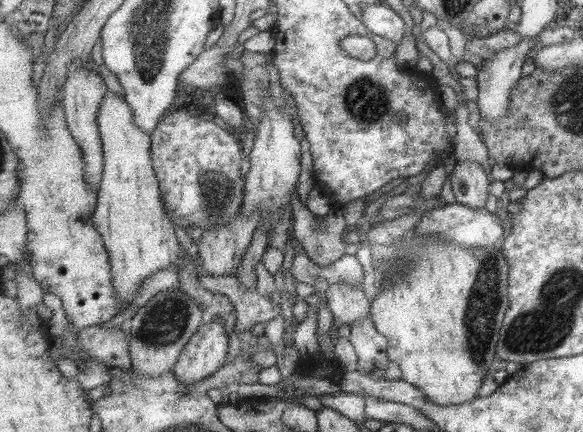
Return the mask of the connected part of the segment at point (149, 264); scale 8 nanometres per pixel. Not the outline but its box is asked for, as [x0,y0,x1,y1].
[92,91,180,312]

